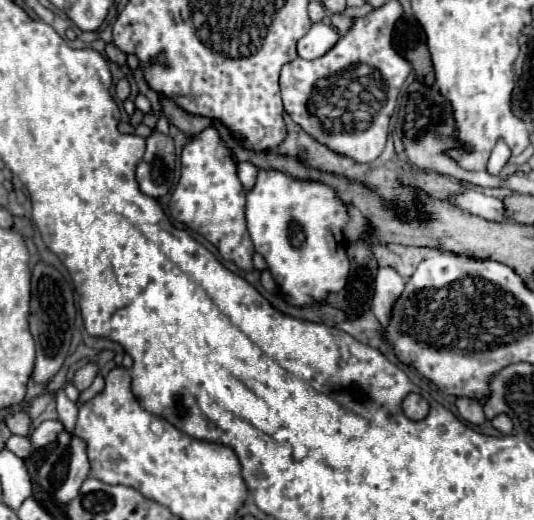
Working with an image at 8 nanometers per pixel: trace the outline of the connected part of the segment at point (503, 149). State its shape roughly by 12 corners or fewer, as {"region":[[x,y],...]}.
{"region":[[503,141],[495,145],[487,171],[499,175],[511,157]]}

